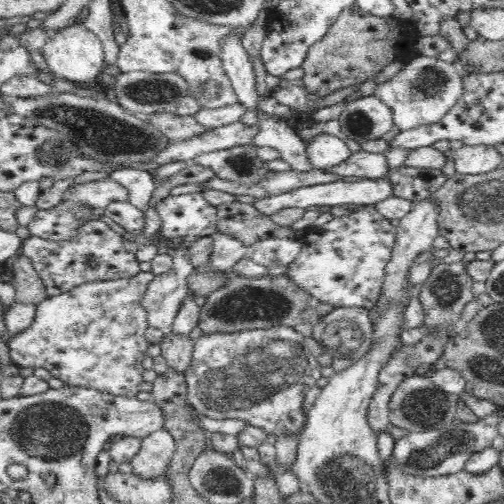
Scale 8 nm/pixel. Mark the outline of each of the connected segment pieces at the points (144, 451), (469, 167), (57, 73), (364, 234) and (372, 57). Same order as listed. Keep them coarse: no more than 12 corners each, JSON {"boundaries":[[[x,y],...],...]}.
{"boundaries":[[[164,428],[145,436],[132,458],[142,478],[164,474],[175,438]],[[464,145],[453,152],[457,174],[498,170],[496,147]],[[84,25],[42,52],[52,78],[100,82],[103,42]],[[374,205],[309,228],[287,275],[372,309],[398,228]],[[354,5],[308,48],[300,83],[317,98],[408,63],[413,21]]]}

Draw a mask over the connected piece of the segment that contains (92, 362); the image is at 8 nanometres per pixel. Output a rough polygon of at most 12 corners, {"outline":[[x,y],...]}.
{"outline":[[155,276],[46,297],[10,356],[136,397]]}

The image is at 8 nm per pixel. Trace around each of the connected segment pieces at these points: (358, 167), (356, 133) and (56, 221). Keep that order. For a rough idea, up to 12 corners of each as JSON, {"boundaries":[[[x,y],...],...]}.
{"boundaries":[[[356,152],[332,168],[340,177],[387,178],[385,154]],[[374,94],[350,101],[338,120],[360,144],[394,128],[390,107]],[[60,202],[39,210],[30,237],[68,242],[91,221],[90,205]]]}

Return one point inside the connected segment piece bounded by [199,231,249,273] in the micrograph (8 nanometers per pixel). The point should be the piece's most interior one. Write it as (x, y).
(227, 250)

